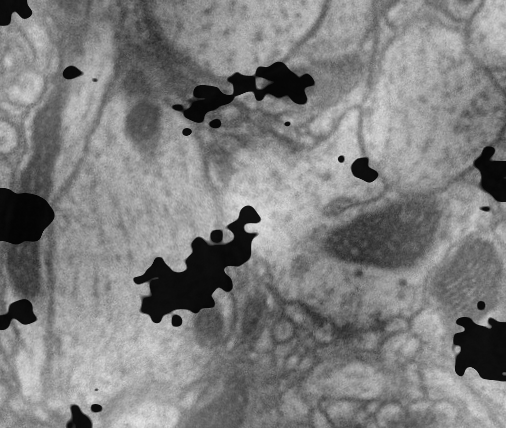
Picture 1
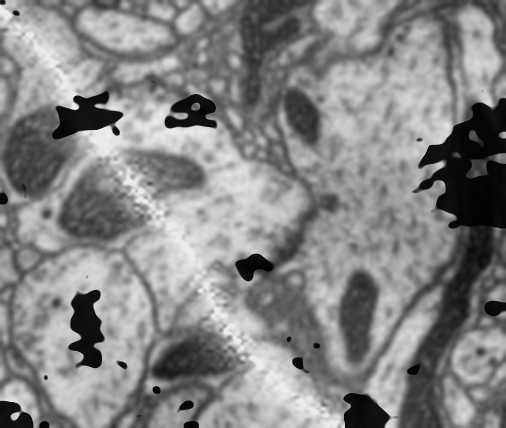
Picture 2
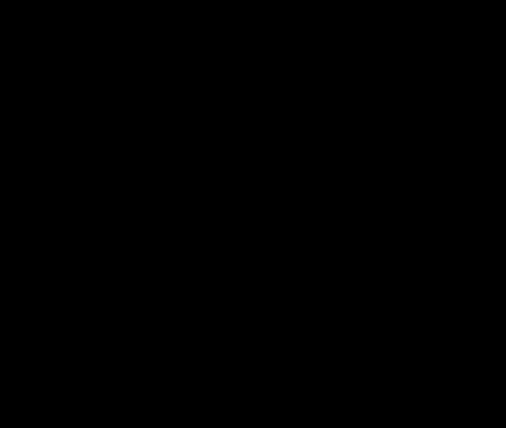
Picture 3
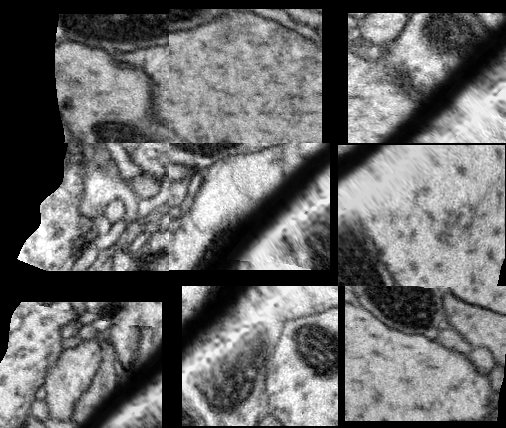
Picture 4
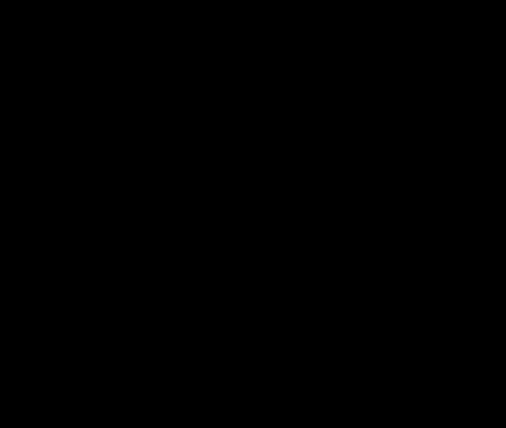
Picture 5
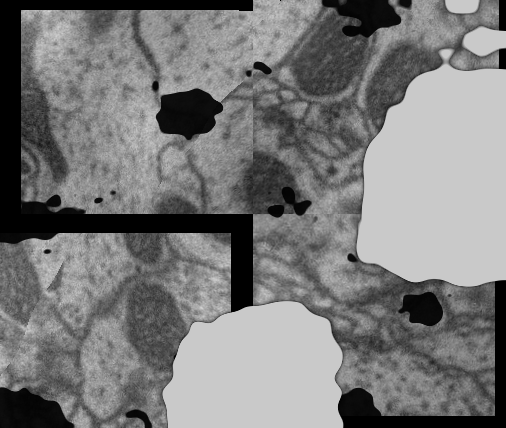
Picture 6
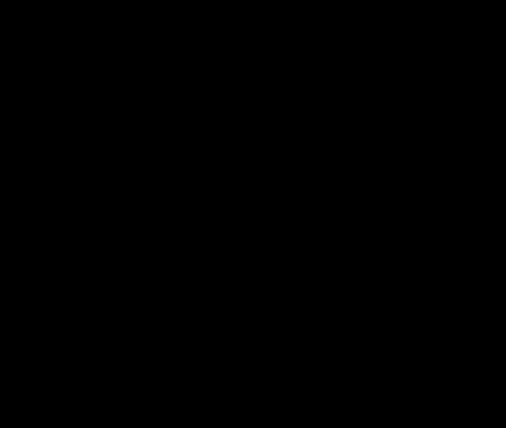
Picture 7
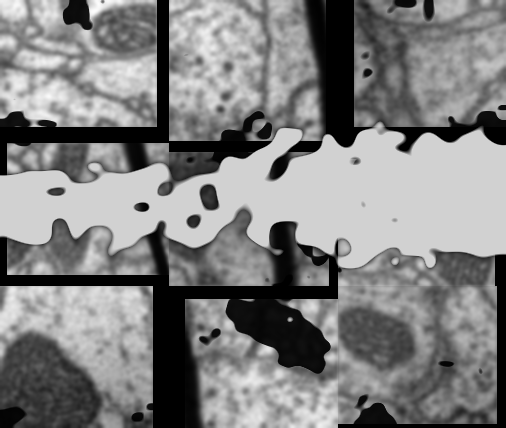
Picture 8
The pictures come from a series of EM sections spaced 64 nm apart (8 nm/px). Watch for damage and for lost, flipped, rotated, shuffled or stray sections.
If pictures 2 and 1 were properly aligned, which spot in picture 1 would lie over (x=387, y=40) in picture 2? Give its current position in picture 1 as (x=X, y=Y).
(x=116, y=380)

